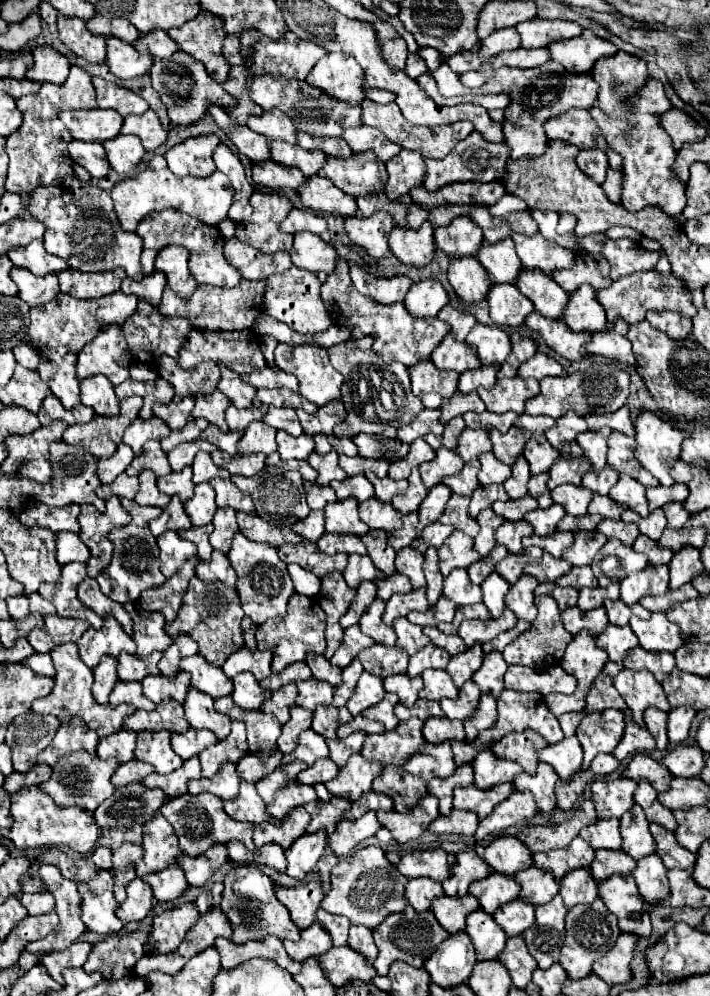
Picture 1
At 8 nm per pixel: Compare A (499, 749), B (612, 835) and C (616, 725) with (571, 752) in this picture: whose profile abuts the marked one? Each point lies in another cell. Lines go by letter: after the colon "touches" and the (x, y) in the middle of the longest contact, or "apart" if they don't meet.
A: touches (538, 750)
B: apart
C: touches (581, 749)

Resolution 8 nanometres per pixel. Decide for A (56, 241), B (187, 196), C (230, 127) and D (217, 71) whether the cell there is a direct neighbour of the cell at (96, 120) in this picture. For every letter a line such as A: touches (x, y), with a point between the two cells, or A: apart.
A: apart
B: apart
C: apart
D: apart

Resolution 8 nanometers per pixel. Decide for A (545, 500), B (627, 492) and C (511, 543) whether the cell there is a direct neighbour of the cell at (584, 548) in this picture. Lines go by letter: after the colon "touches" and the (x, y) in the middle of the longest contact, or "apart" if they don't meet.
A: apart
B: apart
C: apart

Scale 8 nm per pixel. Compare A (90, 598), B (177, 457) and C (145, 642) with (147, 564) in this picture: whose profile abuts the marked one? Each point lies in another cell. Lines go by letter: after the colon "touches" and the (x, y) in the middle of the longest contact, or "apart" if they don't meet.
A: touches (107, 594)
B: apart
C: touches (131, 600)

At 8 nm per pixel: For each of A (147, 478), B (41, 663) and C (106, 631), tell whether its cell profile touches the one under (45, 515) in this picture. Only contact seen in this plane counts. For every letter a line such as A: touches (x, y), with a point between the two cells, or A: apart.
A: apart
B: apart
C: apart

